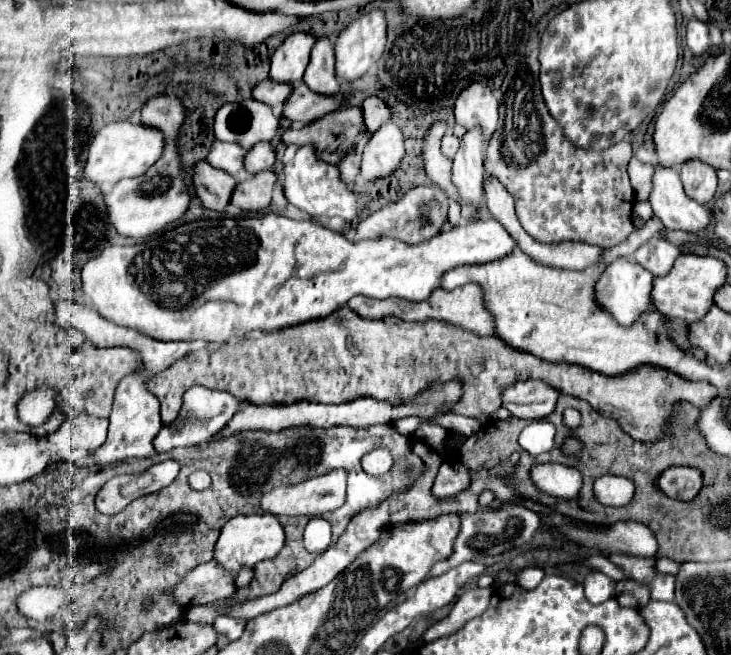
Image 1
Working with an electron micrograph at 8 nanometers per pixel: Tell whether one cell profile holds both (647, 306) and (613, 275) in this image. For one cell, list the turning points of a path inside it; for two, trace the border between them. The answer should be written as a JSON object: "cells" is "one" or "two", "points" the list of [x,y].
{"cells":"one","points":[[627,293]]}

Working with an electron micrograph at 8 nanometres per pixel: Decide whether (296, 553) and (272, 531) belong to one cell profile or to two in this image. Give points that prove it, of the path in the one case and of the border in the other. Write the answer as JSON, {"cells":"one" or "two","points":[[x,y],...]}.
{"cells":"two","points":[[253,570],[258,563],[279,556],[283,547],[285,547],[286,533],[281,523]]}

